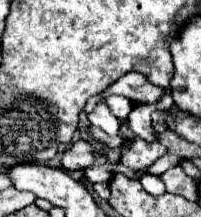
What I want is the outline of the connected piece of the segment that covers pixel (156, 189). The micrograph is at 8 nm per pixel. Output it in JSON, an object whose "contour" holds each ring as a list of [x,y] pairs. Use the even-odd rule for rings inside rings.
{"contour":[[[144,173],[144,175],[142,175],[142,179],[140,179],[140,183],[142,183],[142,185],[146,187],[146,191],[148,191],[148,193],[152,193],[152,195],[162,195],[162,193],[166,193],[164,183],[162,183],[156,175]]]}

